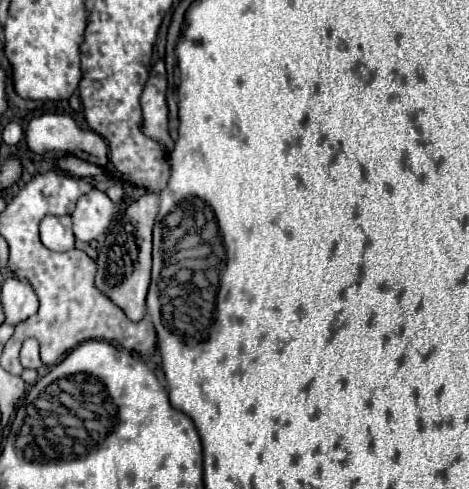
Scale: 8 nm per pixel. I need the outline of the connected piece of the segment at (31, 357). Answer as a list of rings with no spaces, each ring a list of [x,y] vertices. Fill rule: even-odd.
[[[29,338],[23,342],[21,364],[23,364],[23,368],[33,368],[33,370],[43,368],[43,362],[39,358],[39,344],[35,342],[35,338]]]

